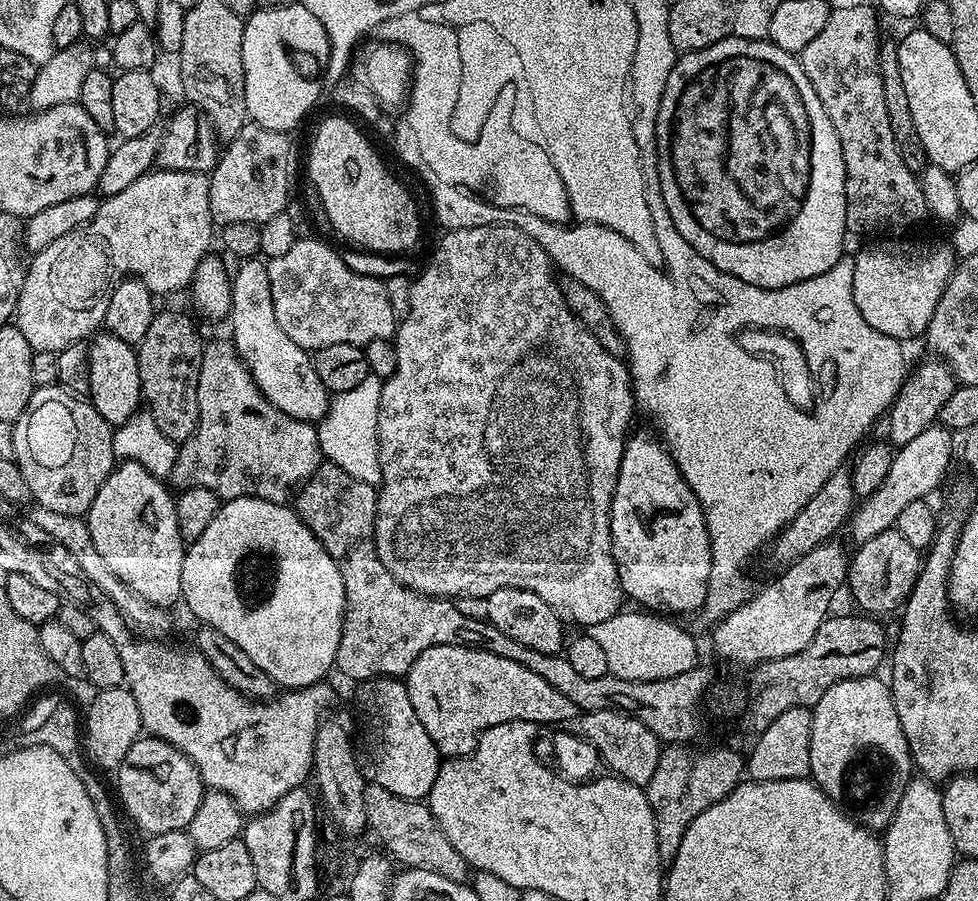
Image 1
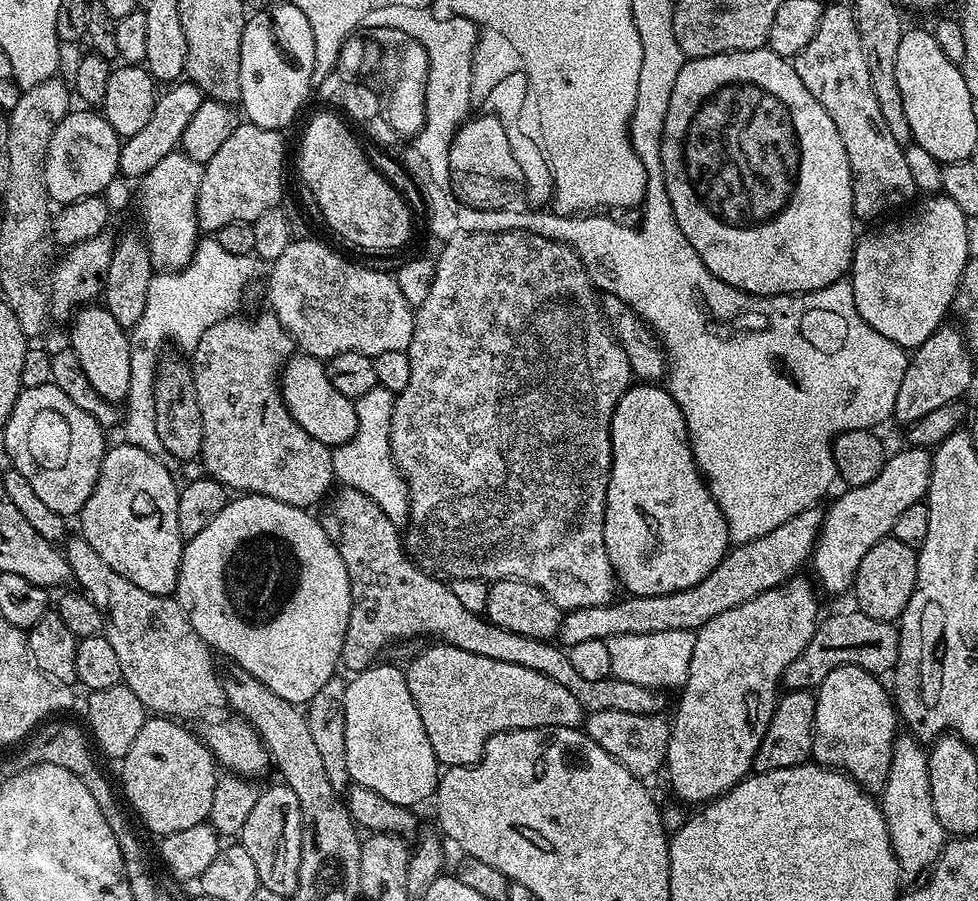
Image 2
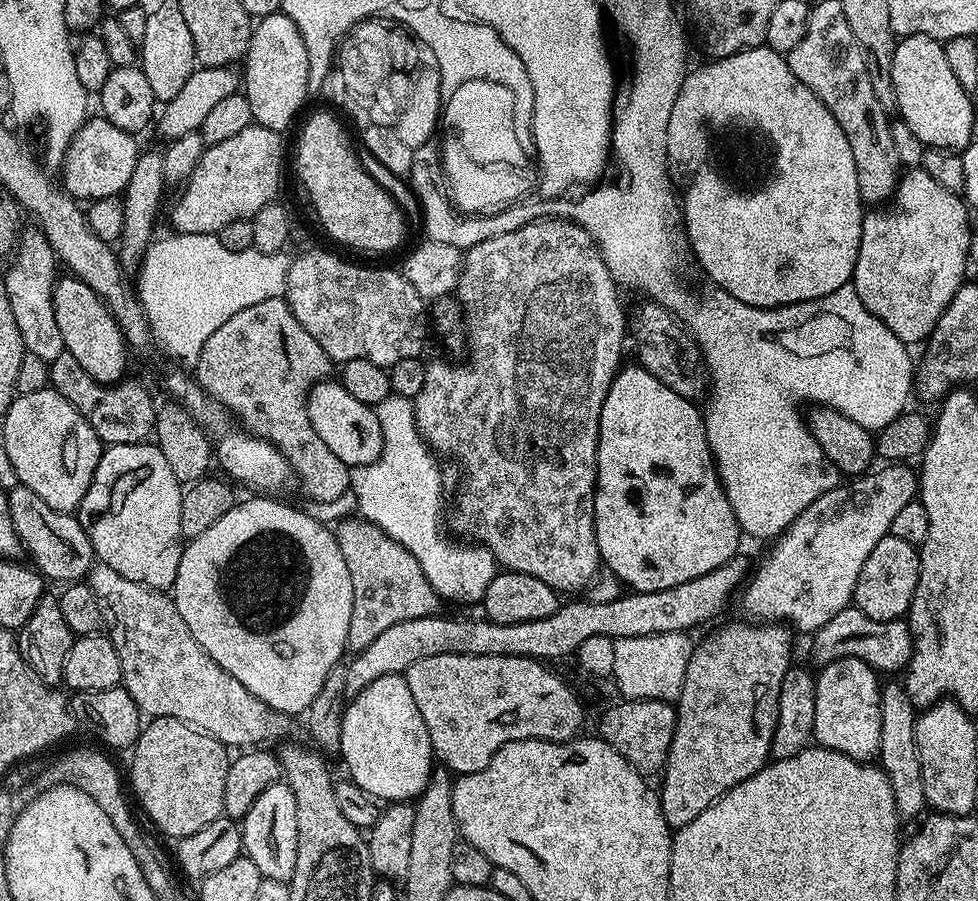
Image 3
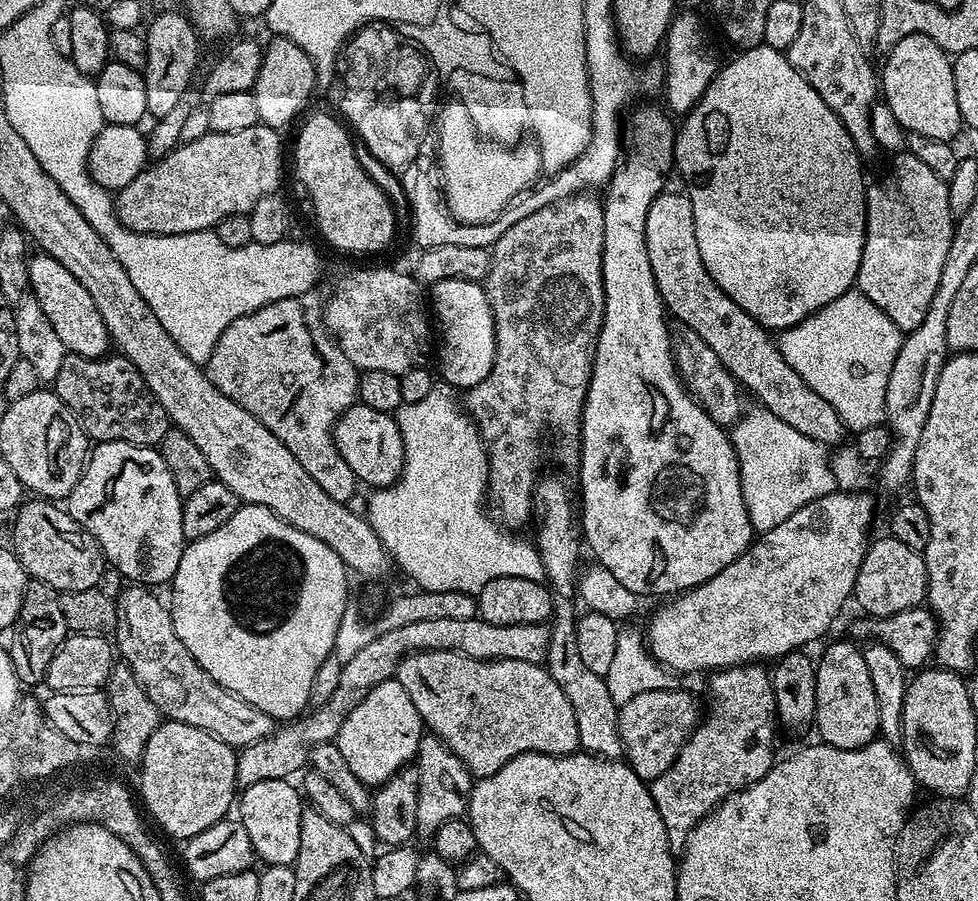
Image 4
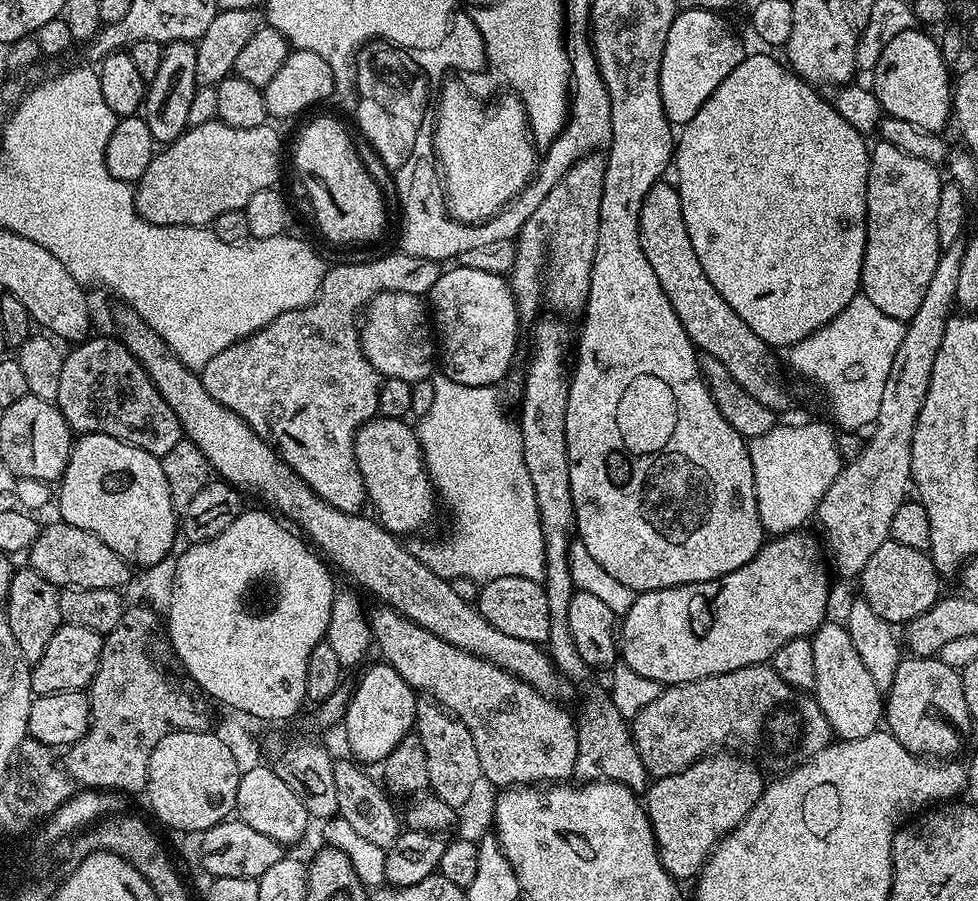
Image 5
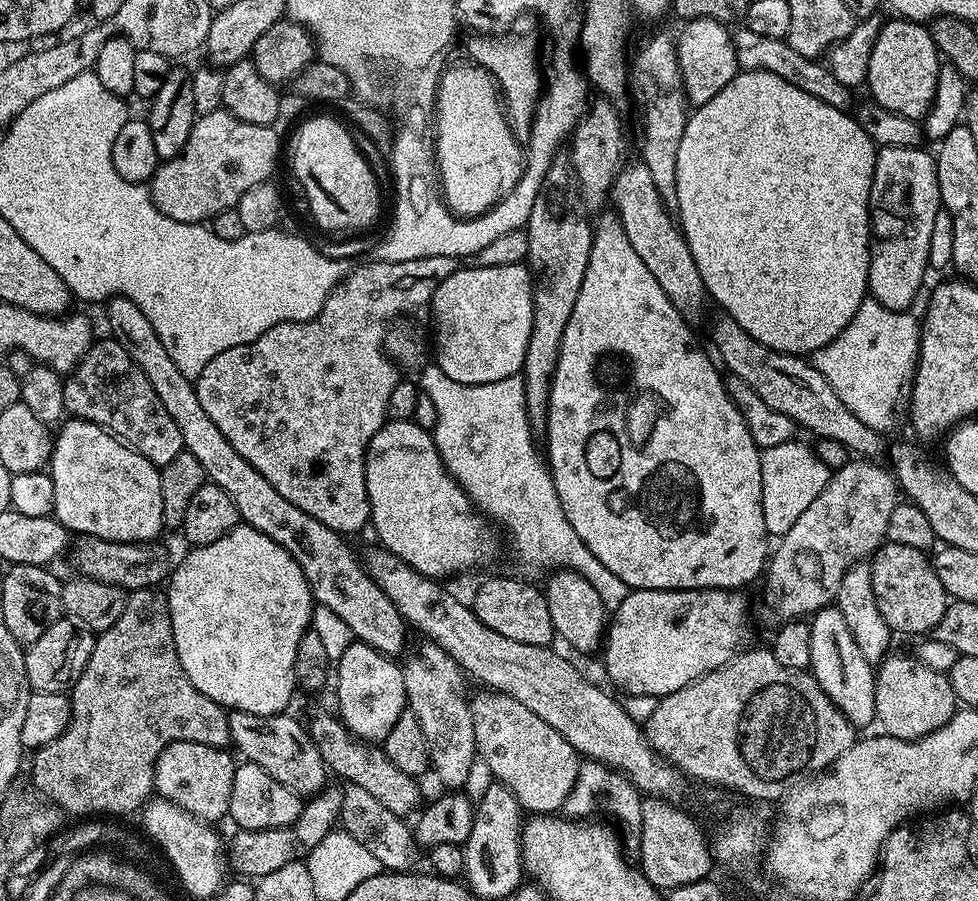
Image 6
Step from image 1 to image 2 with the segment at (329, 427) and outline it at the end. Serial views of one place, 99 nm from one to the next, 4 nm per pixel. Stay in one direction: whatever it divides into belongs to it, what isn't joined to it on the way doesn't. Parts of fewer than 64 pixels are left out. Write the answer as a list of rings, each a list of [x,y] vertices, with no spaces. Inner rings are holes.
[[[377,386],[374,390],[366,390],[354,402],[358,426],[356,433],[345,444],[337,444],[332,448],[332,474],[343,487],[362,490],[397,526],[403,525],[408,518],[408,486],[404,477],[396,468],[390,450],[390,418],[394,393]]]

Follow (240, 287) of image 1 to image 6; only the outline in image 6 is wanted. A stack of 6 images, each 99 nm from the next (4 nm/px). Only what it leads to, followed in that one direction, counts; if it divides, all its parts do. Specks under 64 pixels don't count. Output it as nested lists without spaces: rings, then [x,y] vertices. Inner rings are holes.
[[[388,420],[374,434],[374,438],[368,447],[366,454],[366,490],[370,498],[372,507],[372,518],[370,521],[371,531],[376,531],[379,543],[388,552],[393,552],[402,562],[406,562],[414,570],[418,570],[423,576],[430,576],[433,580],[440,582],[445,578],[443,576],[456,576],[459,572],[468,572],[471,568],[480,568],[483,564],[488,564],[496,556],[496,536],[488,529],[489,521],[485,519],[479,508],[473,504],[472,499],[464,492],[464,487],[448,472],[447,466],[444,465],[440,452],[436,448],[436,442],[433,433],[427,428],[418,426],[412,420]]]

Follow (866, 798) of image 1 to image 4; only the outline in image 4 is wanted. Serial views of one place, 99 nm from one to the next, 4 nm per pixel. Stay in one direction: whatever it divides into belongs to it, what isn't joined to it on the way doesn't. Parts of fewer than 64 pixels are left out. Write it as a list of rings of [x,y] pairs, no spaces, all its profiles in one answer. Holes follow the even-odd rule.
[[[840,640],[832,644],[816,664],[816,719],[814,728],[820,731],[819,739],[835,748],[854,750],[877,739],[880,731],[878,722],[878,698],[874,698],[874,685],[870,682],[870,670],[866,670],[863,651],[859,647]]]

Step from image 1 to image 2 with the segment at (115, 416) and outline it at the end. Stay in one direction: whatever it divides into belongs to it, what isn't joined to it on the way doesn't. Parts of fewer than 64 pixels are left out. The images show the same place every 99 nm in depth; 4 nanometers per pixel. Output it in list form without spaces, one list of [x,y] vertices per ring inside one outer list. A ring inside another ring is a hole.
[[[84,306],[71,317],[72,341],[70,347],[82,366],[90,386],[98,390],[103,400],[127,401],[130,390],[130,342],[128,332],[114,320],[110,310],[104,306]]]

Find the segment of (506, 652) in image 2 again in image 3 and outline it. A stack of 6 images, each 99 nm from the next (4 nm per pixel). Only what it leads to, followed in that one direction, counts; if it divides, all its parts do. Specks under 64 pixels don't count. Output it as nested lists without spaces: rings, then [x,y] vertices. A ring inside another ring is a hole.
[[[355,518],[344,520],[335,525],[336,541],[346,558],[346,570],[350,570],[352,583],[352,617],[348,631],[348,648],[353,653],[366,650],[382,630],[390,630],[397,622],[406,622],[410,618],[437,615],[441,607],[440,595],[426,582],[418,558],[406,550],[394,538],[390,538],[378,526],[369,520]]]

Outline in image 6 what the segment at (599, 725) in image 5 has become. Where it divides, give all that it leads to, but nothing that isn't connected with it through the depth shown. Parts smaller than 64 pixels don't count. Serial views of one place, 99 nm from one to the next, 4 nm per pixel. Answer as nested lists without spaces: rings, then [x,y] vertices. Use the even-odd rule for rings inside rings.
[[[585,759],[578,770],[574,790],[570,790],[562,812],[565,817],[579,821],[585,818],[613,816],[620,823],[619,831],[622,833],[623,847],[628,850],[631,848],[636,850],[640,847],[644,802],[645,797],[633,786],[632,781],[623,772],[617,772],[616,769],[600,760]]]

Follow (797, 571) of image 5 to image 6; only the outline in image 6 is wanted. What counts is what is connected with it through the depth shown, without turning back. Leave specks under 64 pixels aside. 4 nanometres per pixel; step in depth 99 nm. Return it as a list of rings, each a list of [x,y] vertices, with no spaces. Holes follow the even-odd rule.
[[[637,588],[629,591],[626,602],[611,613],[610,623],[606,628],[606,635],[602,641],[602,653],[604,652],[604,668],[608,676],[621,688],[621,693],[630,696],[654,696],[662,697],[674,694],[674,690],[682,690],[690,682],[705,676],[707,672],[718,670],[722,665],[728,664],[745,647],[744,639],[748,636],[748,600],[745,593],[740,590],[727,588]]]

